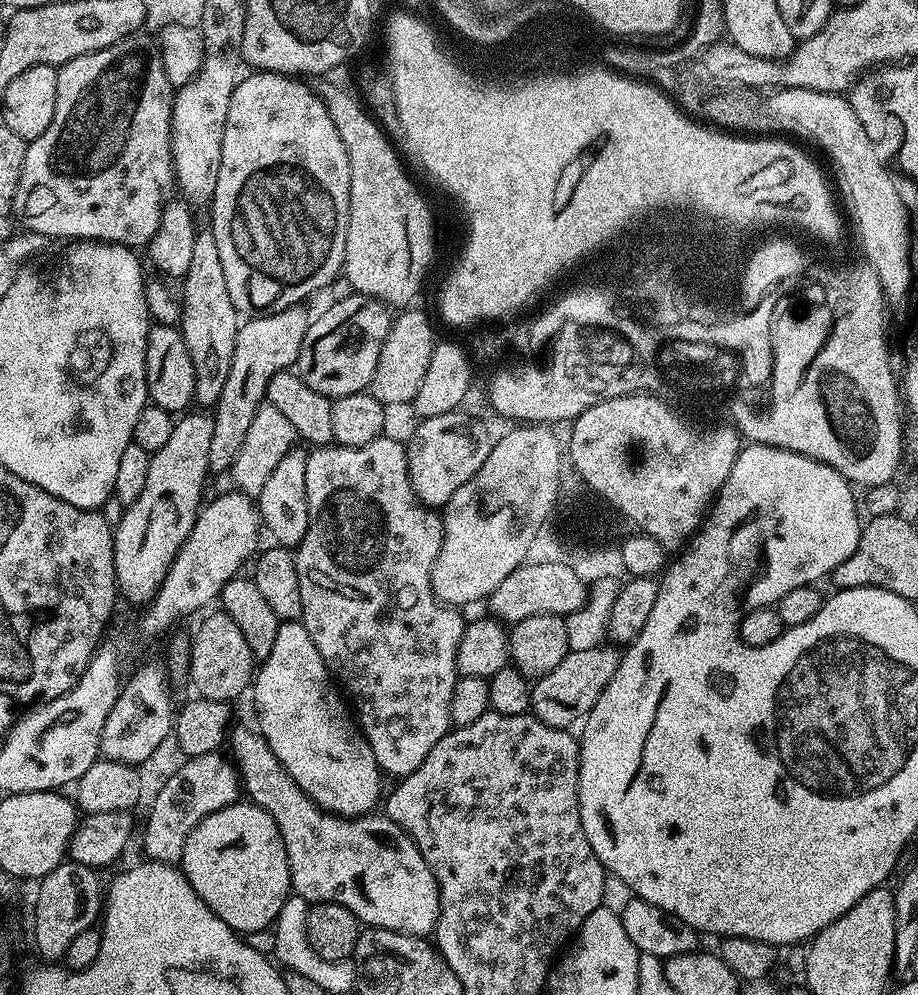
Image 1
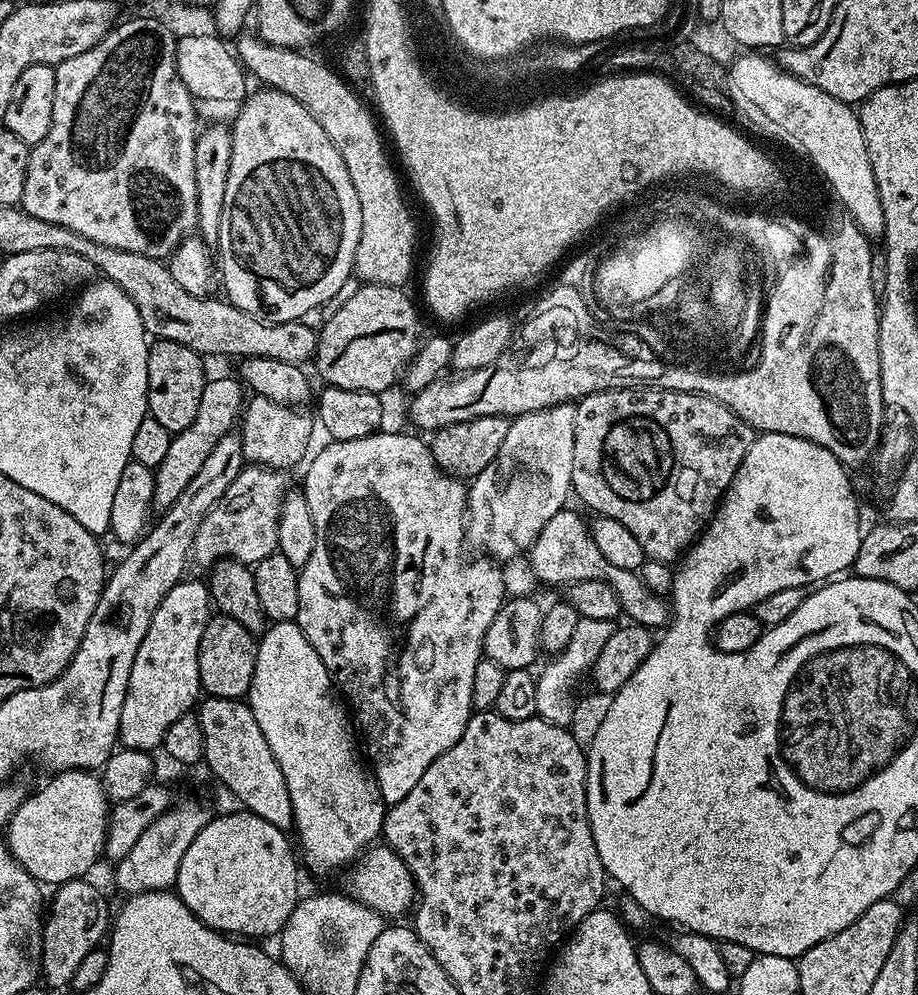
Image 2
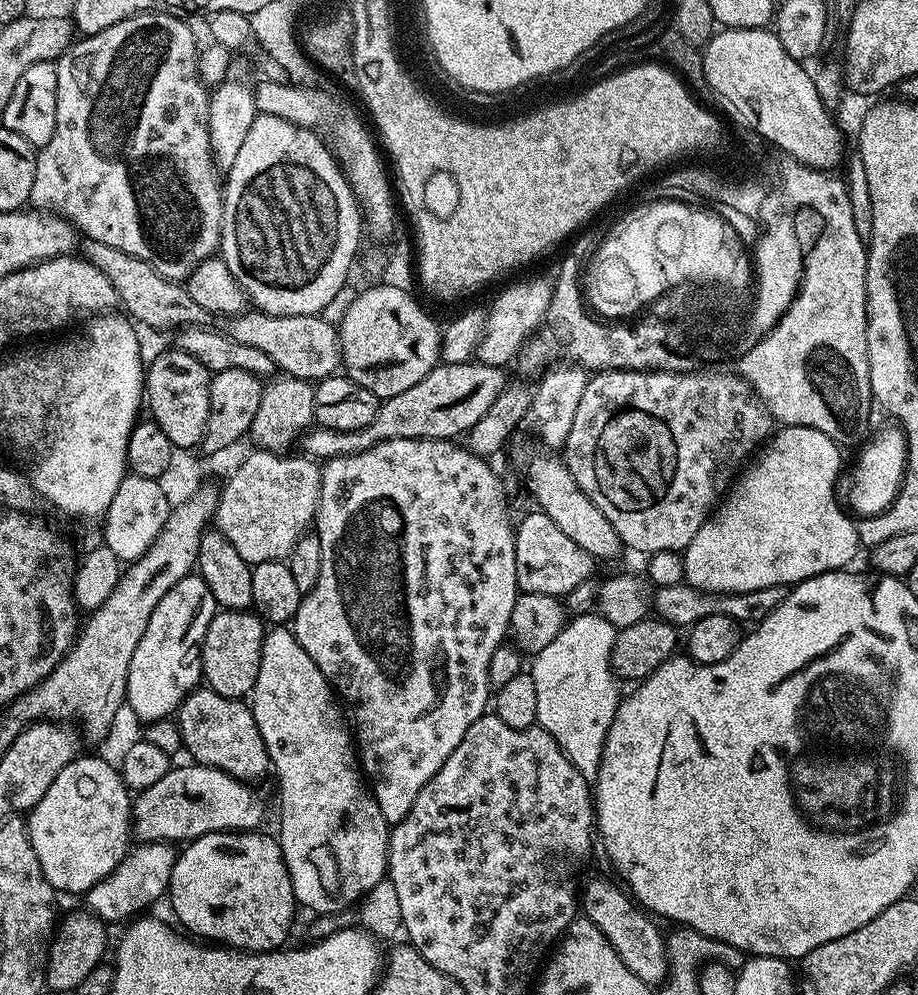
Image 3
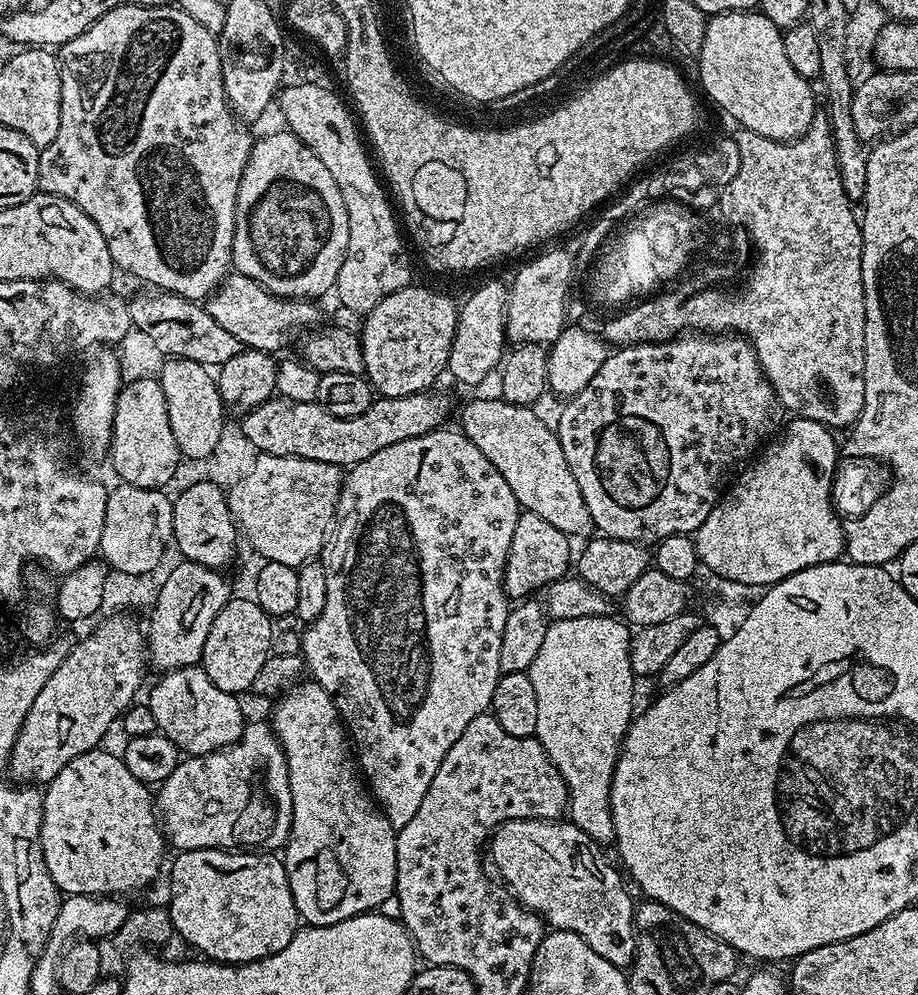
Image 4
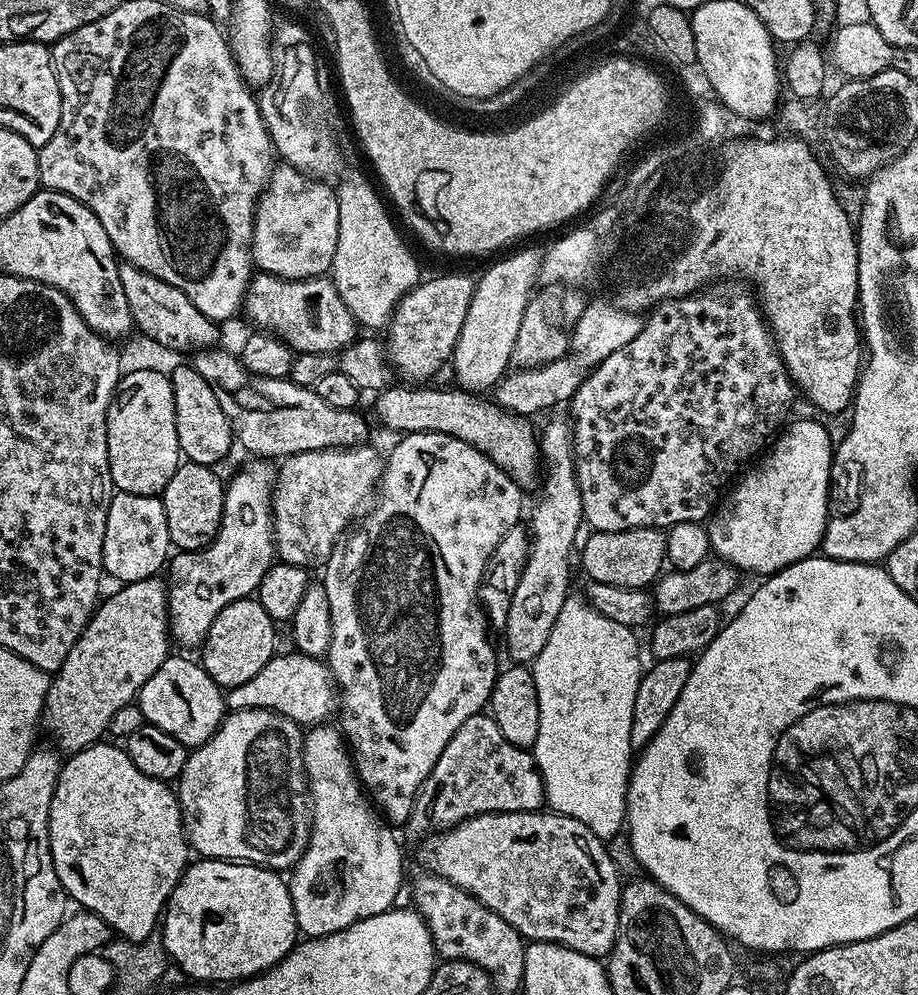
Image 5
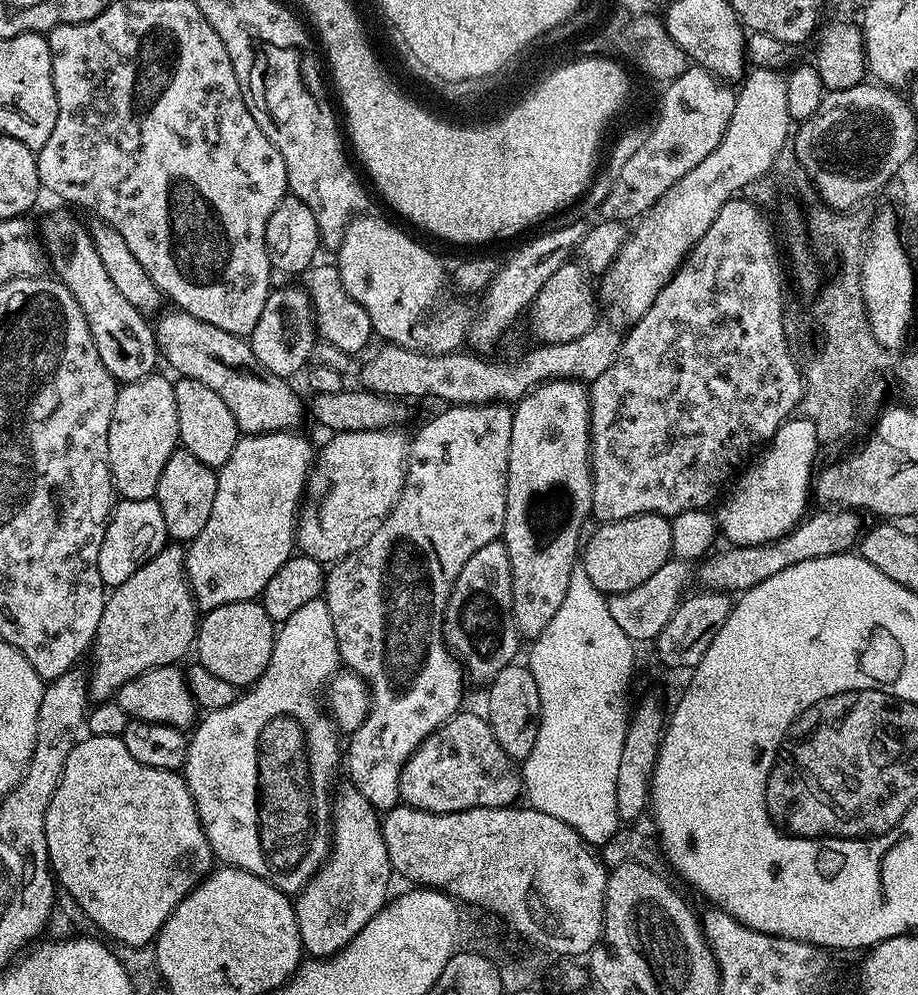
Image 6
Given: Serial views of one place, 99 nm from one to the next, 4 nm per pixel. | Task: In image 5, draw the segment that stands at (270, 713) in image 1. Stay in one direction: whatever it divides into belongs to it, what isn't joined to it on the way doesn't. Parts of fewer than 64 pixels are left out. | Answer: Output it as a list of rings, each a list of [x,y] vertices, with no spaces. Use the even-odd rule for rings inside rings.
[[[328,722],[317,724],[304,732],[304,772],[308,775],[306,795],[310,801],[312,833],[307,850],[295,868],[291,869],[288,880],[296,927],[308,938],[329,936],[346,930],[354,922],[387,912],[393,907],[400,884],[406,880],[404,856],[392,833],[395,832],[393,825],[380,815],[362,787],[343,731],[336,726],[331,728],[330,725]]]

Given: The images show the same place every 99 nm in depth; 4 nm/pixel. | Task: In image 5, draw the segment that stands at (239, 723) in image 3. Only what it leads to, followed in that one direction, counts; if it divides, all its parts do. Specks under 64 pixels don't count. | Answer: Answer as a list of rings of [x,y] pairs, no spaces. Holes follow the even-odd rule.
[[[169,655],[146,686],[142,686],[138,703],[145,721],[158,730],[166,730],[170,738],[178,738],[184,747],[191,750],[207,742],[224,721],[226,715],[226,696],[219,684],[206,674],[203,664],[184,656]]]

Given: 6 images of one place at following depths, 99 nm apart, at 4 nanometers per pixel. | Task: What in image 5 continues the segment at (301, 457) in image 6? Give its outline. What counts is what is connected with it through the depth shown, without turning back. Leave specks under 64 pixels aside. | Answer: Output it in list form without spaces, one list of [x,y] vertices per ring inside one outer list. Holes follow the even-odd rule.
[[[268,458],[249,461],[233,474],[232,481],[227,481],[224,517],[212,543],[193,552],[177,551],[167,565],[168,626],[173,641],[203,645],[204,635],[220,611],[230,602],[249,599],[277,559],[276,536],[272,532],[272,489],[278,468]]]

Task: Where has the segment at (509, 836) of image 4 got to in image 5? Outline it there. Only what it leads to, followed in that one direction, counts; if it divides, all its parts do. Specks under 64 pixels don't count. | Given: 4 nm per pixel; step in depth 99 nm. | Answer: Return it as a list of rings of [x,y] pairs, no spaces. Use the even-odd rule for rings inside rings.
[[[541,810],[538,812],[487,812],[481,816],[474,816],[471,820],[463,820],[461,824],[454,825],[453,828],[443,829],[435,834],[427,835],[424,845],[420,848],[420,860],[425,864],[427,871],[433,876],[441,876],[444,880],[450,881],[454,886],[458,886],[464,892],[468,892],[477,900],[482,902],[498,918],[510,922],[518,930],[518,934],[523,936],[525,941],[550,942],[551,944],[561,944],[570,950],[578,950],[578,954],[595,956],[597,958],[607,957],[616,941],[616,928],[620,924],[620,893],[622,891],[622,879],[616,873],[616,864],[612,861],[612,856],[607,852],[605,841],[600,840],[582,822],[574,818],[566,818],[551,810]]]

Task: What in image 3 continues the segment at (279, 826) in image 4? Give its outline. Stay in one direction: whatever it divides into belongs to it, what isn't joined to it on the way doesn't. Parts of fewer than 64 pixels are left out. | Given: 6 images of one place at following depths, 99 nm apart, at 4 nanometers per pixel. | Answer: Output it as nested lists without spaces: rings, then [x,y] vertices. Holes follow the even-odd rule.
[[[187,762],[174,766],[166,778],[154,782],[132,801],[132,830],[135,839],[149,844],[187,842],[211,832],[246,832],[261,827],[264,800],[251,783],[235,780],[217,768]]]

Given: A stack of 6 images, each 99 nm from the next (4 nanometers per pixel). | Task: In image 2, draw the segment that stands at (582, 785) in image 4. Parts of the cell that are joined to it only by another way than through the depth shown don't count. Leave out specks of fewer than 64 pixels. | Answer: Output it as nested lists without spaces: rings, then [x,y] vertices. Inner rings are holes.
[[[582,618],[578,626],[574,626],[574,634],[570,642],[566,642],[566,648],[559,652],[558,658],[552,658],[548,665],[536,676],[538,686],[538,706],[536,715],[541,720],[548,720],[552,724],[561,726],[571,725],[572,715],[576,712],[576,700],[572,697],[572,687],[580,675],[587,673],[592,664],[602,654],[602,646],[610,642],[614,631],[613,621],[602,618]]]

